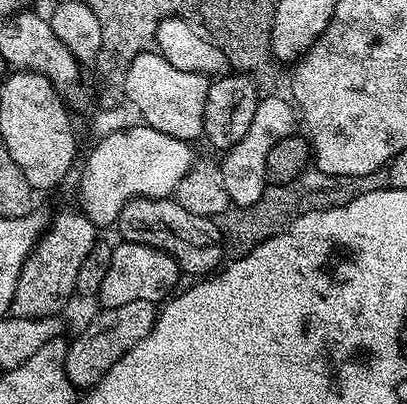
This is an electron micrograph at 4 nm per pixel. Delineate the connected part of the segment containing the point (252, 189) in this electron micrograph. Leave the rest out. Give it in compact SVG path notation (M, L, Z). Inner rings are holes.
M269 95L258 98L255 117L247 129L246 135L230 151L224 152L219 166L223 177L223 189L227 189L227 197L234 207L249 207L265 191L267 180L267 153L283 137L294 134L299 127L299 115L294 104L281 95ZM286 99L286 100L285 100ZM298 123L298 127L297 127Z

